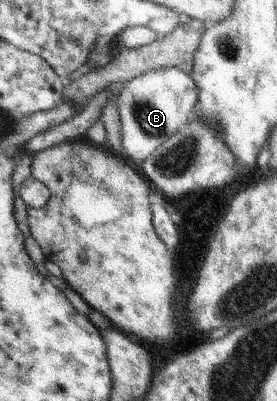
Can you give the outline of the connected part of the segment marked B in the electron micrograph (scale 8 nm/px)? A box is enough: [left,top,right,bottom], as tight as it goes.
[117,67,197,162]

